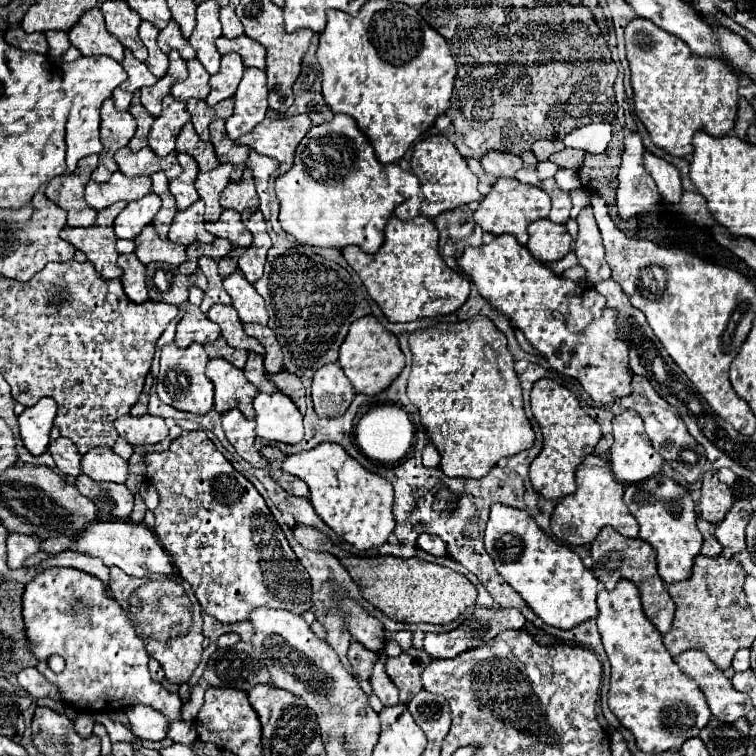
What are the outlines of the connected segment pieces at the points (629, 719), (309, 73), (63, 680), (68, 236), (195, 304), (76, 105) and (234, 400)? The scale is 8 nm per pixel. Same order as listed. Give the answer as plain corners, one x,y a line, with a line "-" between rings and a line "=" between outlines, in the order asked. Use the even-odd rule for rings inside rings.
620,581
614,591
600,591
598,609
598,631
612,665
608,707
632,731
638,749
644,753
664,753
680,749
684,741
698,737
712,715
706,697
698,683
684,675
666,651
660,631
642,611
636,585
=
314,33
310,47
302,59
302,73
298,81
294,83
294,105
282,115
282,117
292,117
306,113
314,125
320,125
324,121
330,121
334,117
332,109
324,103
324,97
320,93
320,83
322,83
322,69
316,59
316,47
318,47
318,35
=
68,567
46,569
26,585
22,607
30,651
40,661
38,671
60,687
70,707
76,711
110,711
142,703
168,717
168,737
172,741
190,745
198,739
192,723
180,719
182,701
178,693
170,693
160,683
152,681
148,673
150,657
144,651
142,639
136,635
122,607
104,591
104,585
96,577
-
76,601
88,601
90,607
84,613
76,613
-
50,655
60,655
66,661
62,673
54,673
48,667
=
120,201
120,203
114,203
104,209
106,215
112,213
112,217
108,217
110,221
106,221
106,227
98,227
98,225
92,225
88,229
64,227
60,233
64,241
72,243
76,249
80,249
86,255
86,259
94,265
94,269
104,279
122,277
122,271
116,265
118,251
116,251
116,235
114,235
112,221
124,207
126,207
126,203
=
190,287
190,297
188,297
188,307
184,317
178,321
178,329
176,329
176,345
180,349
190,347
192,343
212,343
220,337
220,327
216,323
212,323
202,311
200,311
200,303
202,303
202,289
198,287
=
98,55
98,57
80,57
72,63
62,63
62,87
66,91
66,95
70,95
72,99
72,109
70,109
70,117
66,123
66,171
64,175
72,173
76,169
76,163
92,153
100,153
102,151
102,143
98,137
98,129
100,129
100,107
102,101
108,99
114,91
116,85
120,85
124,81
124,69
120,67
118,61
=
210,359
206,375
214,383
214,409
218,413
240,409
246,419
254,419
252,399
258,389
244,377
242,369
224,359

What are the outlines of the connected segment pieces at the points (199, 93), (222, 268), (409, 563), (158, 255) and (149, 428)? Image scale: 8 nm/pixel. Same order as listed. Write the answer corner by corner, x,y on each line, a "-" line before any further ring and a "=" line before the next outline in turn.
198,59
188,61
188,79
176,83
172,87
172,95
176,101
186,101
188,97
198,97
198,99
206,99
210,93
210,73
202,67
202,63
=
232,249
230,255
226,255
224,259
218,261
218,273
222,277
228,277
230,273
234,273
238,269
238,257
244,253
244,249
=
294,525
296,541
310,551
328,551
340,559
342,567
350,573
358,585
362,597
370,601
376,609
396,621
404,623
434,623
446,625
452,623
464,609
474,605
476,587
460,573
422,561
422,559
398,559
390,555
380,557
354,557
334,545
322,531
308,525
=
146,225
142,233
134,239
136,243
136,257
148,265
152,261
162,261
178,267
186,261
186,247
172,243
168,239
160,239
152,225
=
122,415
114,421
118,435
130,445
156,445
168,437
168,425
160,417

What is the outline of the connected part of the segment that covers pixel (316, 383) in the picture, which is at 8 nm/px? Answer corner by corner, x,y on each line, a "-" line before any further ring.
338,363
320,367
312,377
312,401
318,417
340,417
350,407
356,391

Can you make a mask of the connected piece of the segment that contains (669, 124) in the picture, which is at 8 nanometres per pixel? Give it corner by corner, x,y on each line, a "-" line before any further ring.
646,19
630,21
624,31
624,39
626,39
626,57
632,71
634,109
656,147
664,149
674,157
686,157
692,155
694,151
692,137
696,131
704,131
712,137
722,137
728,131
732,131
736,121
736,105
740,99
738,75
724,61
694,55
680,37
660,29
658,25

